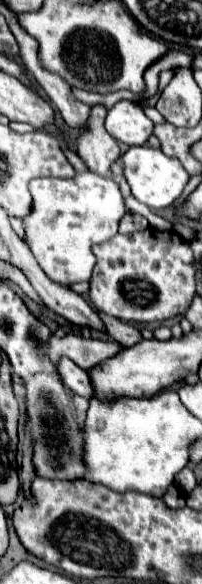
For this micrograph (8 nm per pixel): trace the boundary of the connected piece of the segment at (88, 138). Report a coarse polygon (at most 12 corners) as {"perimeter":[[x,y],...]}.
{"perimeter":[[103,106],[91,108],[77,154],[91,172],[113,178],[117,142],[103,128]]}

